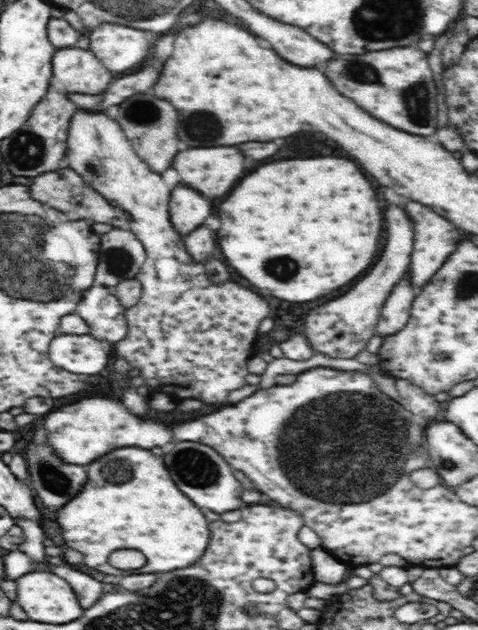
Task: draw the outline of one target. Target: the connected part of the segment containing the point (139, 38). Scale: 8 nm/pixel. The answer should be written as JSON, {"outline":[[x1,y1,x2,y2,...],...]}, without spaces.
{"outline":[[102,23,90,31,90,49,109,71,123,73,145,63,151,55,145,33,121,24]]}

